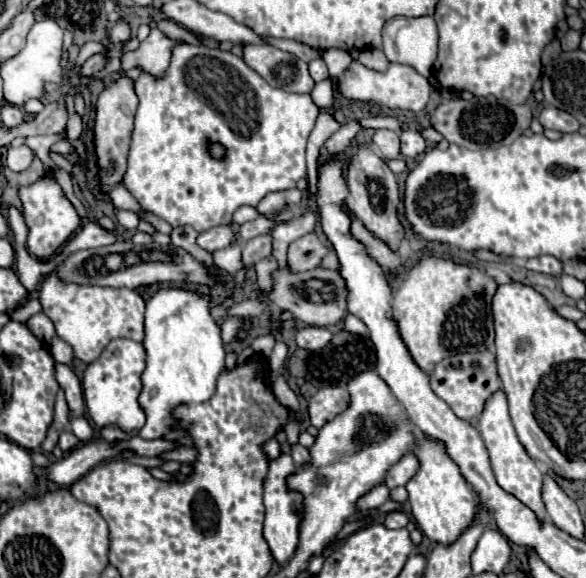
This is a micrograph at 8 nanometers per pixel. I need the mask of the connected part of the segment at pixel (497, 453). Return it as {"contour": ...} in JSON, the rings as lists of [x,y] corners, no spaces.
{"contour":[[[502,391],[494,393],[488,401],[488,405],[484,407],[484,413],[480,415],[478,419],[478,429],[482,433],[482,439],[484,439],[484,445],[490,453],[490,463],[492,463],[492,471],[494,471],[494,477],[496,477],[496,483],[510,495],[514,495],[518,501],[522,501],[528,509],[534,511],[536,519],[542,523],[548,519],[548,513],[546,513],[546,507],[544,507],[544,501],[542,501],[542,481],[544,481],[544,475],[542,471],[538,469],[536,461],[532,461],[526,453],[524,453],[524,447],[520,445],[518,437],[516,437],[516,431],[514,431],[514,425],[510,421],[510,415],[508,415],[508,403],[506,403],[506,397]]]}

